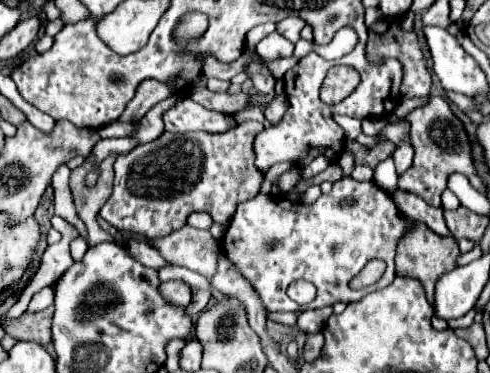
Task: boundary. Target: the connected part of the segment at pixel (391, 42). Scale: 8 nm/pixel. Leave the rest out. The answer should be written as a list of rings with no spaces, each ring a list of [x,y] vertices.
[[[387,18],[381,20],[379,24],[369,28],[369,42],[367,42],[367,56],[373,58],[397,58],[403,64],[403,82],[401,82],[401,94],[405,98],[421,98],[421,96],[429,96],[429,88],[431,88],[431,76],[425,68],[425,60],[423,54],[419,50],[417,44],[417,36],[413,32],[401,32],[399,28],[399,18]]]

